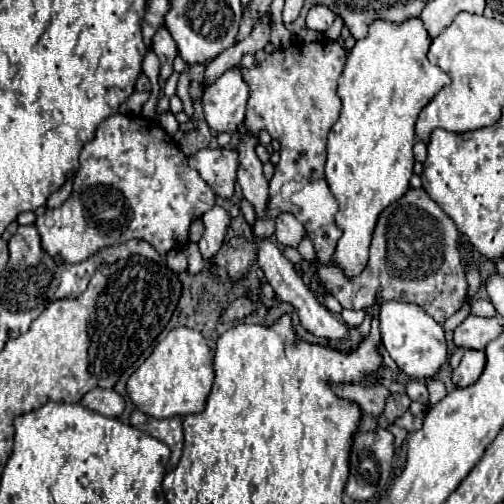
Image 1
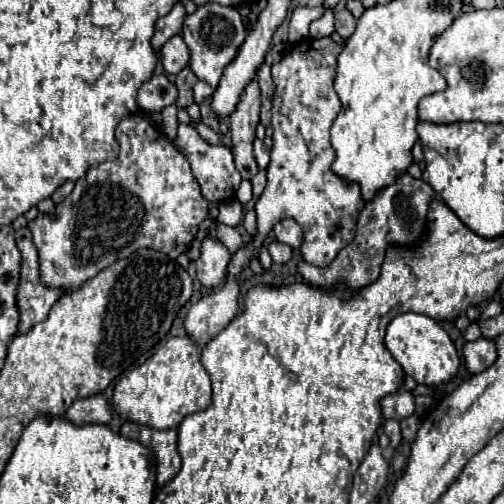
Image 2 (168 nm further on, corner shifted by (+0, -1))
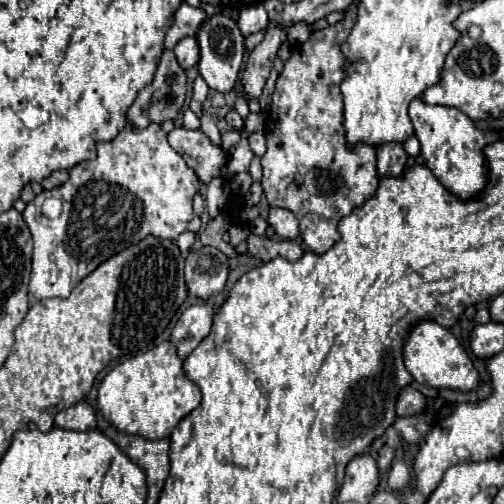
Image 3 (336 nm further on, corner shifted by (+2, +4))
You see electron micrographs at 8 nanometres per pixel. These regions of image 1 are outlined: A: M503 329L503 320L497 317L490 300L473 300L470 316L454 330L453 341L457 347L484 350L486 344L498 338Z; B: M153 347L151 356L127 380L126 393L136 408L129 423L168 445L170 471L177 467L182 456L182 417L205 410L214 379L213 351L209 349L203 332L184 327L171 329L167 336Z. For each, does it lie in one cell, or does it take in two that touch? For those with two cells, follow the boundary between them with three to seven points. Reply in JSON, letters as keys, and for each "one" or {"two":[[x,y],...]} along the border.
{"A":{"two":[[470,314],[473,313],[486,317],[494,315],[496,317]]},"B":{"two":[[135,409],[139,409],[157,419],[175,415],[181,417]]}}

